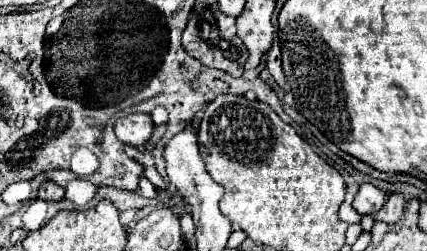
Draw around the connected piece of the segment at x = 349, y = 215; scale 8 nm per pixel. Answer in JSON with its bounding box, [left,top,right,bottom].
[338,186,360,224]

